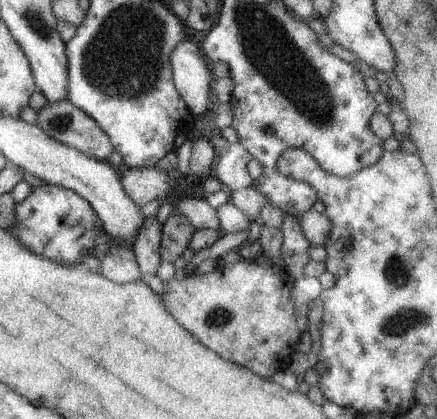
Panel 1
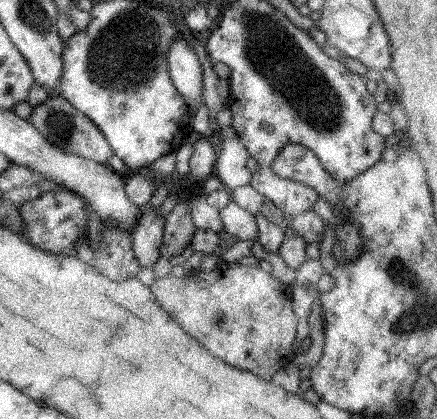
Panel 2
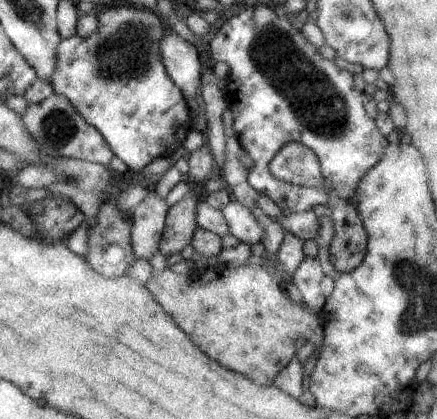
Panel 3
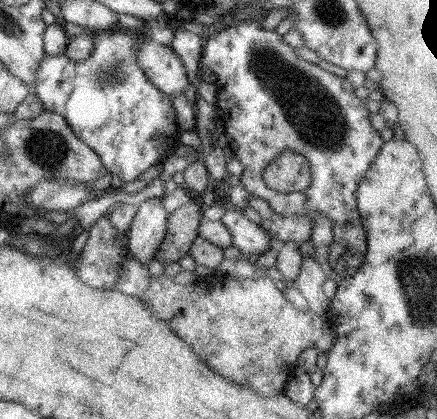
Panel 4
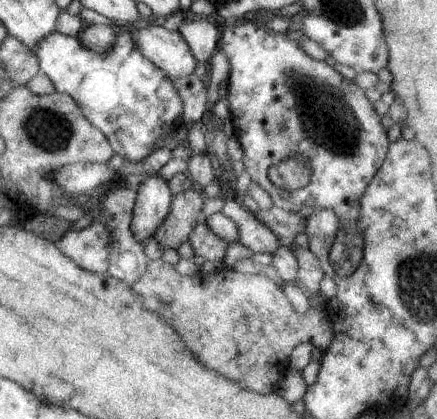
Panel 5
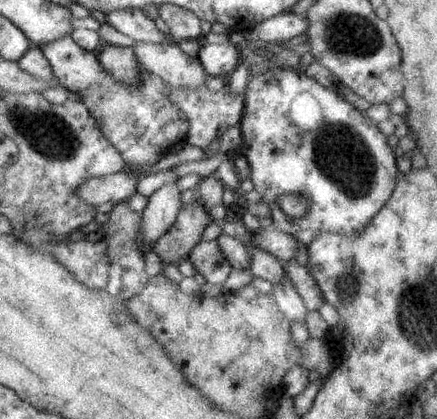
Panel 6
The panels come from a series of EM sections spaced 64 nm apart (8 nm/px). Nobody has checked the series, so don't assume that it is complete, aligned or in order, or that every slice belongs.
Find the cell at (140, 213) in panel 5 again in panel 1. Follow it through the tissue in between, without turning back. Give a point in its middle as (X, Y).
(147, 246)

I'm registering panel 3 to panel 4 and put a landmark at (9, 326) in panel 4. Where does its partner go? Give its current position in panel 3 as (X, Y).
(5, 304)

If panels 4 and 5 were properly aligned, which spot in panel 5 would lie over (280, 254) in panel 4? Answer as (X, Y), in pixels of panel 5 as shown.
(280, 248)

